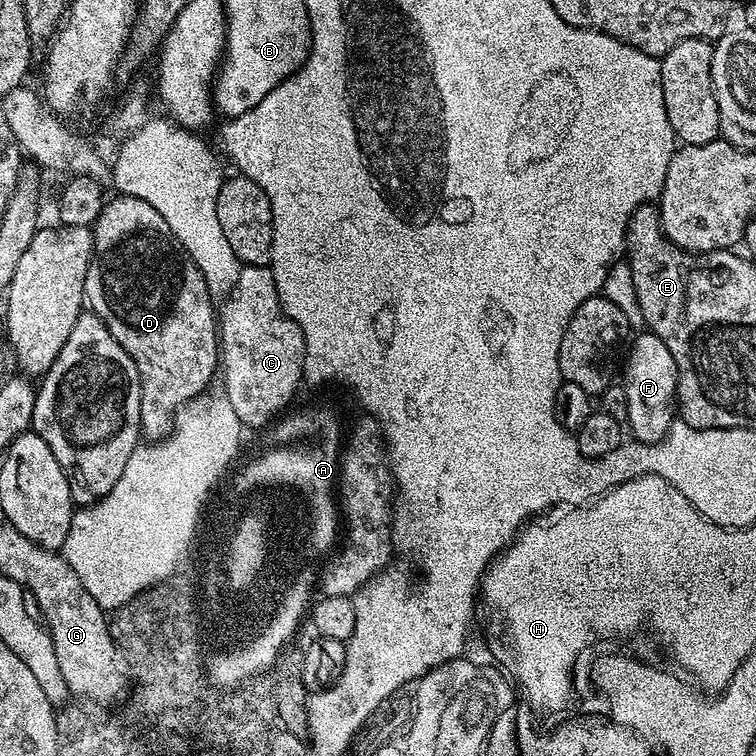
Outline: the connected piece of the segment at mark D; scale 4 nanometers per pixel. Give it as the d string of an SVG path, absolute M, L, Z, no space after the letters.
M123 194L115 197L117 200L109 199L97 217L92 228L92 260L86 270L86 282L84 283L84 298L87 307L95 313L97 318L107 326L110 334L124 350L130 354L130 358L136 364L138 378L140 379L140 431L149 441L158 442L162 440L172 429L176 412L187 404L189 400L205 395L209 391L208 383L212 380L212 375L218 372L218 312L212 303L214 297L211 290L207 288L206 278L199 272L198 266L191 257L184 251L183 245L176 240L176 236L166 226L166 218L150 206L150 202L142 202L142 198L134 198Z

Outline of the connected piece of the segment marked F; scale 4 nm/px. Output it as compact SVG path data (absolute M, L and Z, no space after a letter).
M647 330L641 331L637 336L640 337L633 342L632 349L629 352L627 349L626 359L622 364L622 383L626 390L626 410L628 411L626 428L629 433L632 431L631 439L633 441L641 444L657 444L666 435L668 428L674 421L674 409L677 407L678 366L674 362L674 357L670 355L666 342L662 342L662 338L658 338L654 333Z

